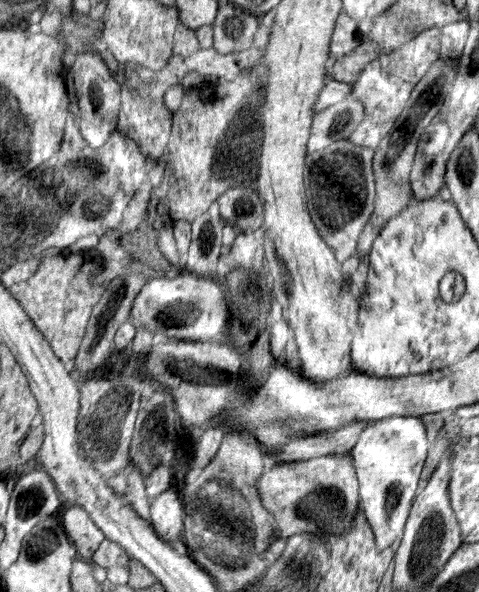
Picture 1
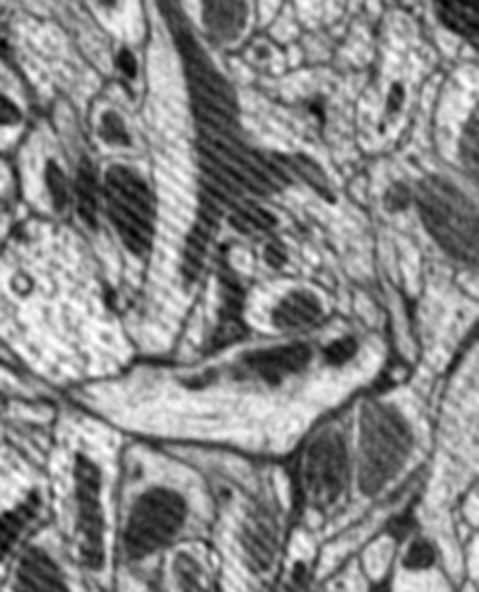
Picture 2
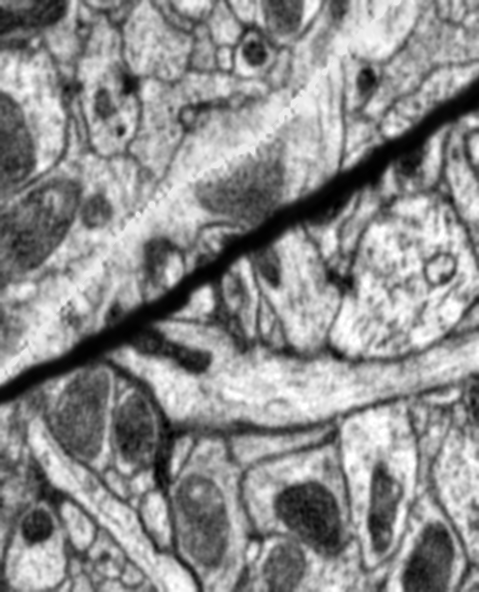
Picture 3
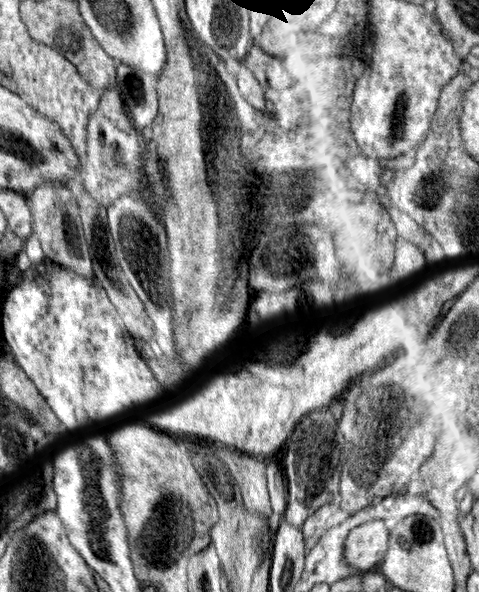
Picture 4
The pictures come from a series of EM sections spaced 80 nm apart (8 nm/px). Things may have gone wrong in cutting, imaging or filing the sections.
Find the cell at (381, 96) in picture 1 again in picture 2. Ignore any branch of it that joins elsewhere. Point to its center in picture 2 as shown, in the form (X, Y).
(47, 54)

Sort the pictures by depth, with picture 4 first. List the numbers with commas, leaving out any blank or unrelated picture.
4, 2, 3, 1

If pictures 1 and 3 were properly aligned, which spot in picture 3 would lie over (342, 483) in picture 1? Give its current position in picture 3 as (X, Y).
(324, 480)

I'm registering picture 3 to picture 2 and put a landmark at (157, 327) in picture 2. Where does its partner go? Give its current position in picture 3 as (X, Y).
(301, 310)

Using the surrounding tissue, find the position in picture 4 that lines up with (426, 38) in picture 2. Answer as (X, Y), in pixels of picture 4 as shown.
(434, 37)

